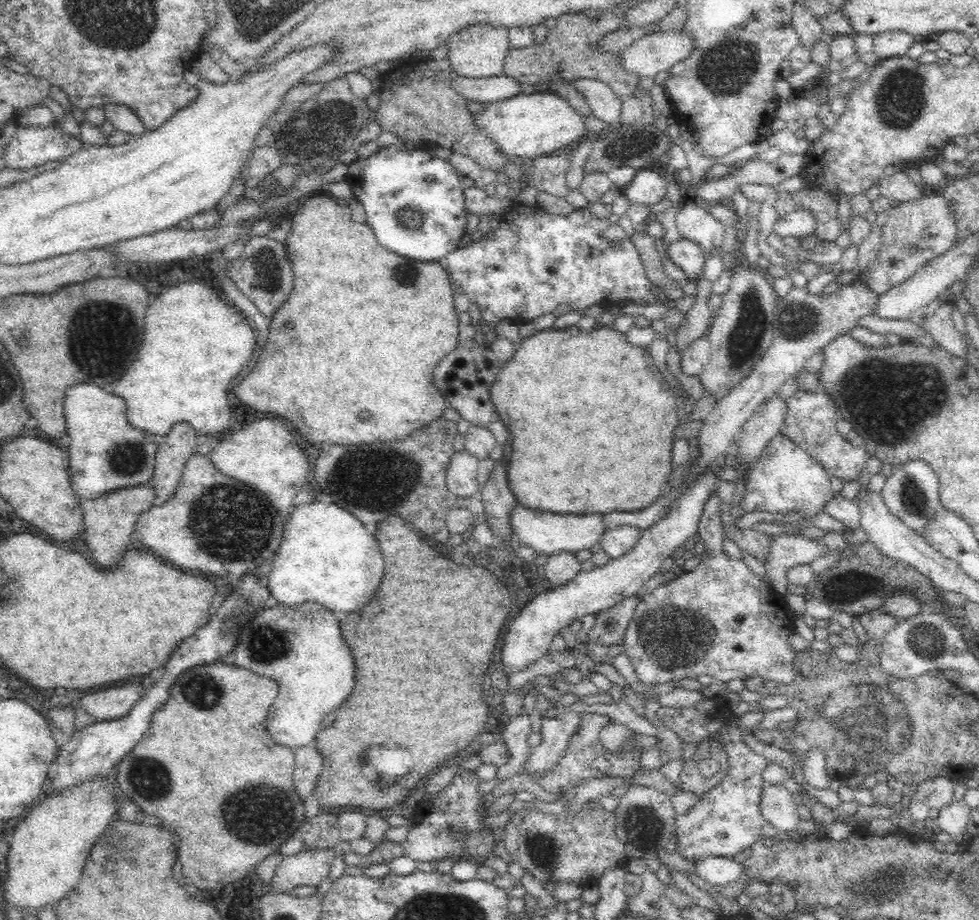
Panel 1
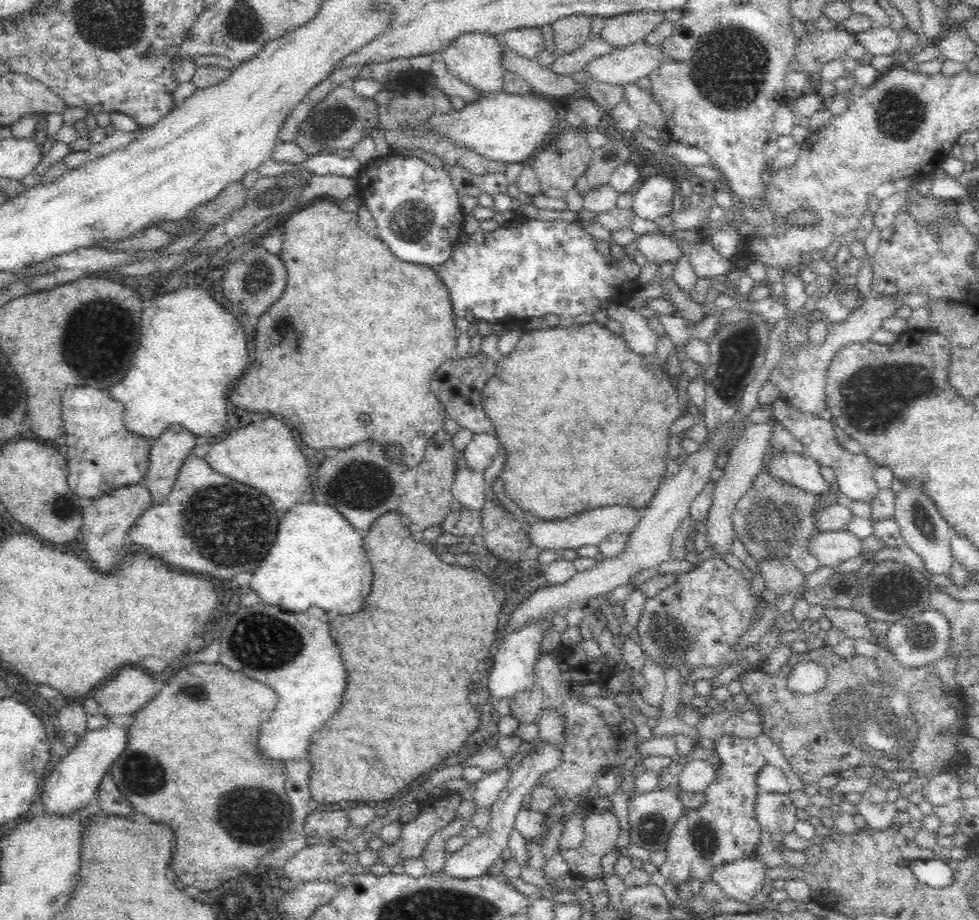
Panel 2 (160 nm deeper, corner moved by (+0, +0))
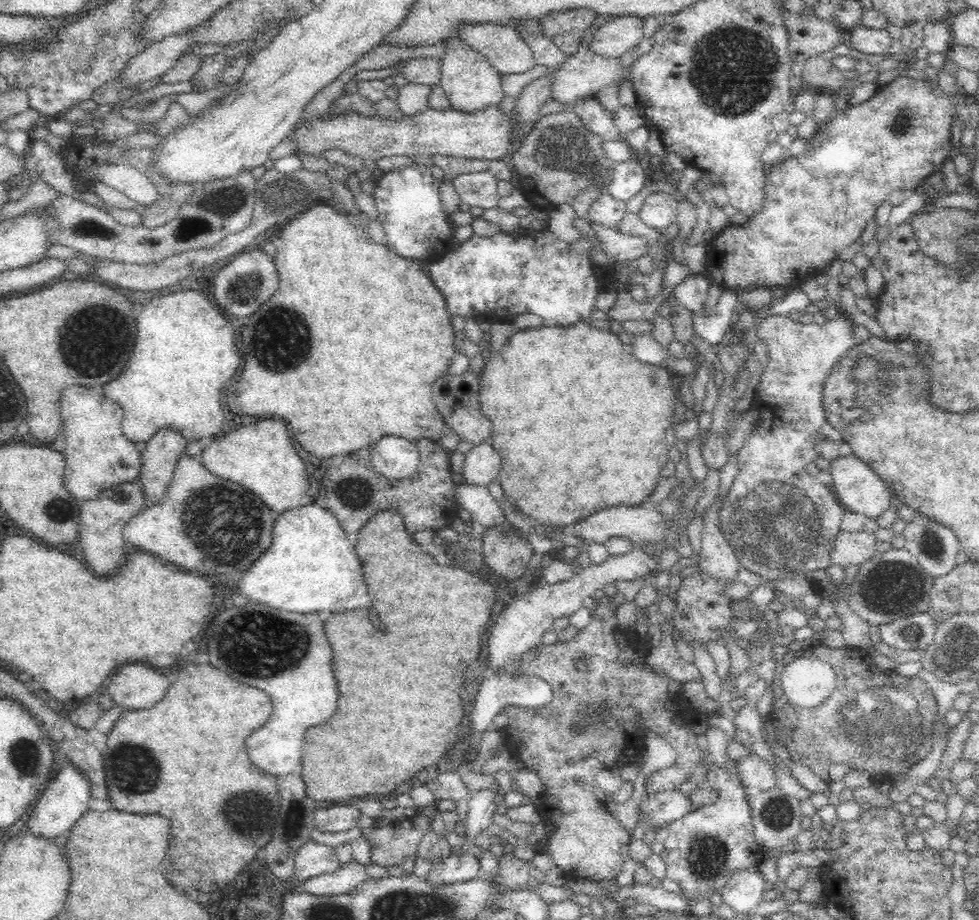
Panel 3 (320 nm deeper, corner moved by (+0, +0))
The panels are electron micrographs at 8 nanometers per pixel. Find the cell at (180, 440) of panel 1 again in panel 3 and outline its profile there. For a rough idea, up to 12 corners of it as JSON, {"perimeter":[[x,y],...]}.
{"perimeter":[[162,428],[141,446],[148,505],[166,496],[189,441]]}

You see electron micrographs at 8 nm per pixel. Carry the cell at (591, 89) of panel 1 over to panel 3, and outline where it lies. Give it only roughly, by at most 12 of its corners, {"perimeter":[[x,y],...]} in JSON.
{"perimeter":[[476,24],[458,37],[482,51],[502,75],[535,64],[512,26]]}

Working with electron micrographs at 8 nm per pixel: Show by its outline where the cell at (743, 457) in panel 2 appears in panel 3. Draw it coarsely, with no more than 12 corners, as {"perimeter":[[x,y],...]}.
{"perimeter":[[730,489],[705,508],[698,569],[737,580],[739,561],[722,532]]}

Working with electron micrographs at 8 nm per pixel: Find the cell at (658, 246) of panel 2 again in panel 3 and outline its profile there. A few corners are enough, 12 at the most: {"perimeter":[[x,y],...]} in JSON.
{"perimeter":[[589,224],[614,262],[649,254],[648,241],[615,228]]}

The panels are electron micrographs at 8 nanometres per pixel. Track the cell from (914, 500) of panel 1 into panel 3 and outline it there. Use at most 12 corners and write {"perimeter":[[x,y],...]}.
{"perimeter":[[915,510],[905,549],[933,578],[957,568],[952,529]]}

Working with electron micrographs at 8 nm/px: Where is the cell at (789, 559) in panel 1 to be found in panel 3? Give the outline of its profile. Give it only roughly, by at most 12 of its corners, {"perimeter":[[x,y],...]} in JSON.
{"perimeter":[[862,530],[840,531],[831,542],[831,565],[872,559],[878,540]]}

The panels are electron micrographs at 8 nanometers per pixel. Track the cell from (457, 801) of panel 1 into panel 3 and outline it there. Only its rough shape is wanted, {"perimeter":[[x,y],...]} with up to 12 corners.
{"perimeter":[[433,816],[363,830],[370,862],[401,865],[419,853]]}

